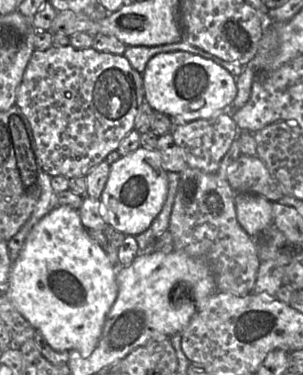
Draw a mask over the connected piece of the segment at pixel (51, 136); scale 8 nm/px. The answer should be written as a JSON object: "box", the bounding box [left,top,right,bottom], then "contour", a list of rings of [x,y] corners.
{"box":[16,44,144,179],"contour":[[[70,44],[67,46],[51,46],[45,51],[35,50],[28,62],[16,96],[16,105],[21,109],[31,126],[42,170],[51,177],[64,176],[68,179],[72,177],[86,177],[91,169],[102,162],[110,152],[116,151],[121,140],[134,129],[138,109],[144,101],[142,74],[131,67],[124,55],[101,52],[92,47],[76,49]]]}

